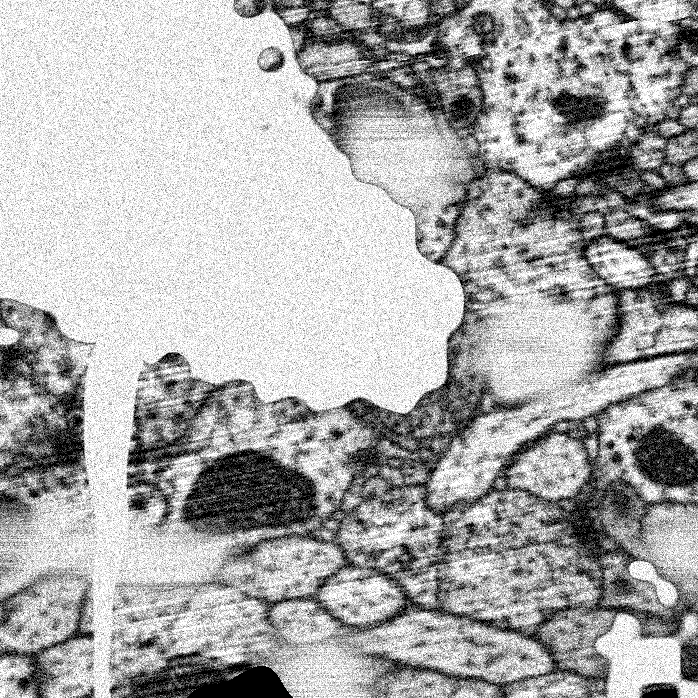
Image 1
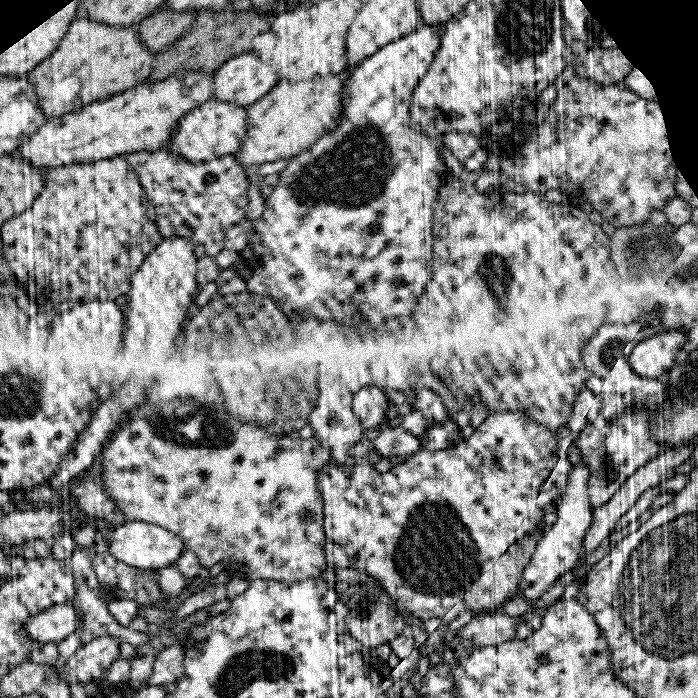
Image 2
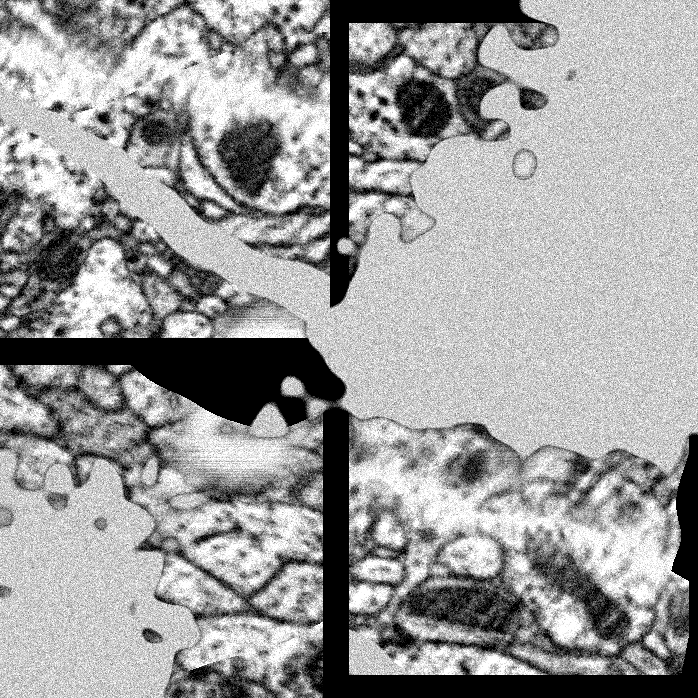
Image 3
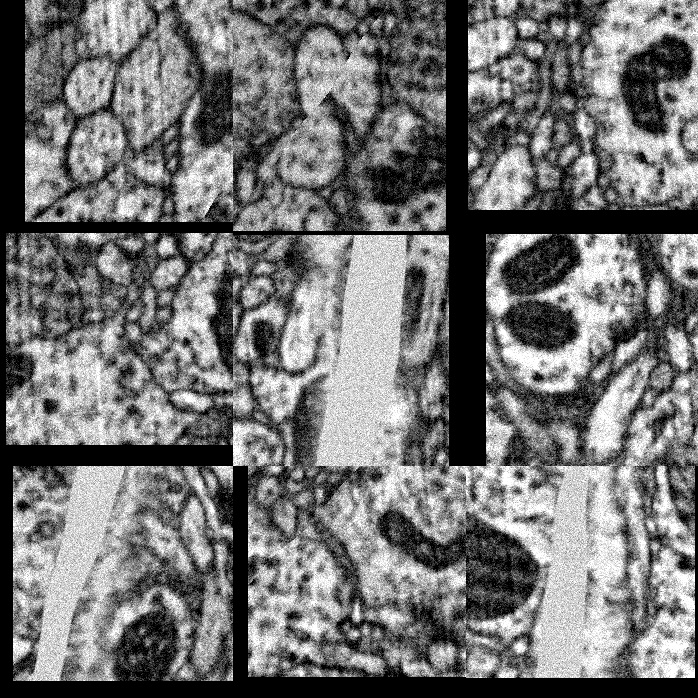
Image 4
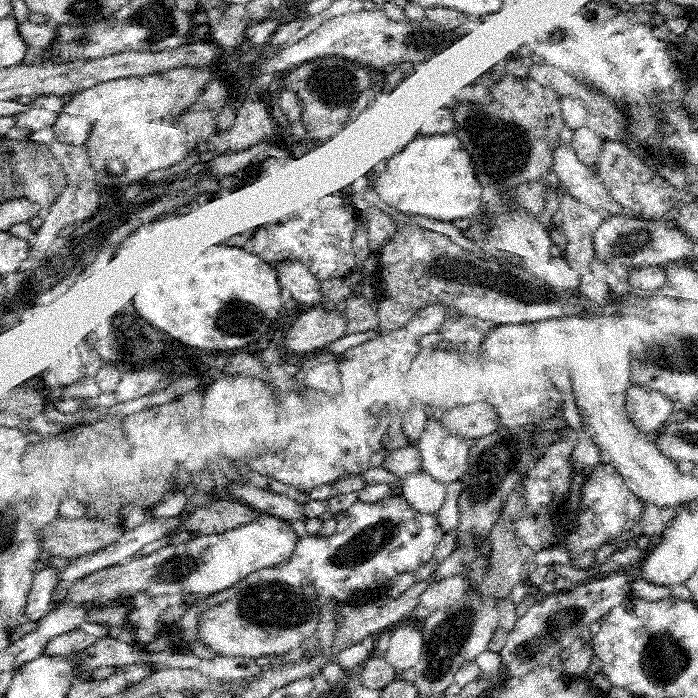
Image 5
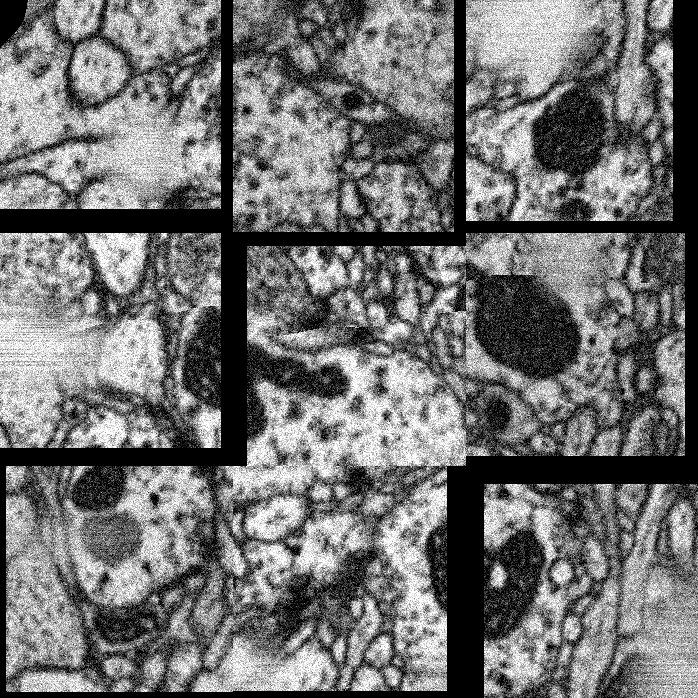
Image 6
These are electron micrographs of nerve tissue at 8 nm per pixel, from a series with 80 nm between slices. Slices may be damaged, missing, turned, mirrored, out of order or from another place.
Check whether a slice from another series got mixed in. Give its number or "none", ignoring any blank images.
5

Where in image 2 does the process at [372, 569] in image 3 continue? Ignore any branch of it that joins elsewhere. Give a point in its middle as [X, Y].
[557, 553]

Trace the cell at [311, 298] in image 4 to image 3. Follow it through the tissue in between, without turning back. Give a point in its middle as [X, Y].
[474, 557]

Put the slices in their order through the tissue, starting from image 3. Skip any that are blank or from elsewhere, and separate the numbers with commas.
3, 1, 2, 4, 6

